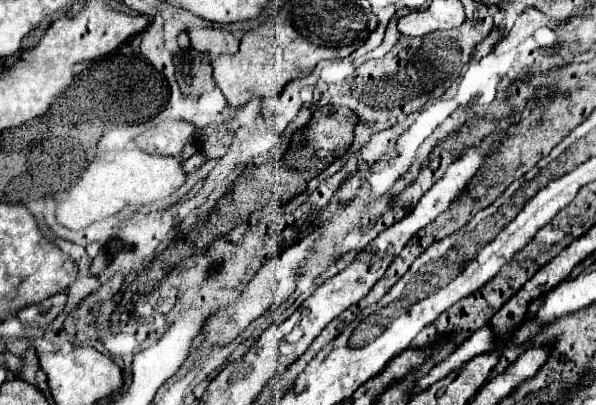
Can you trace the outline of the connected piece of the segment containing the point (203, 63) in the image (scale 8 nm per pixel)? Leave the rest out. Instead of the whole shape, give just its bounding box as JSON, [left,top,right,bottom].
[173,48,215,96]

